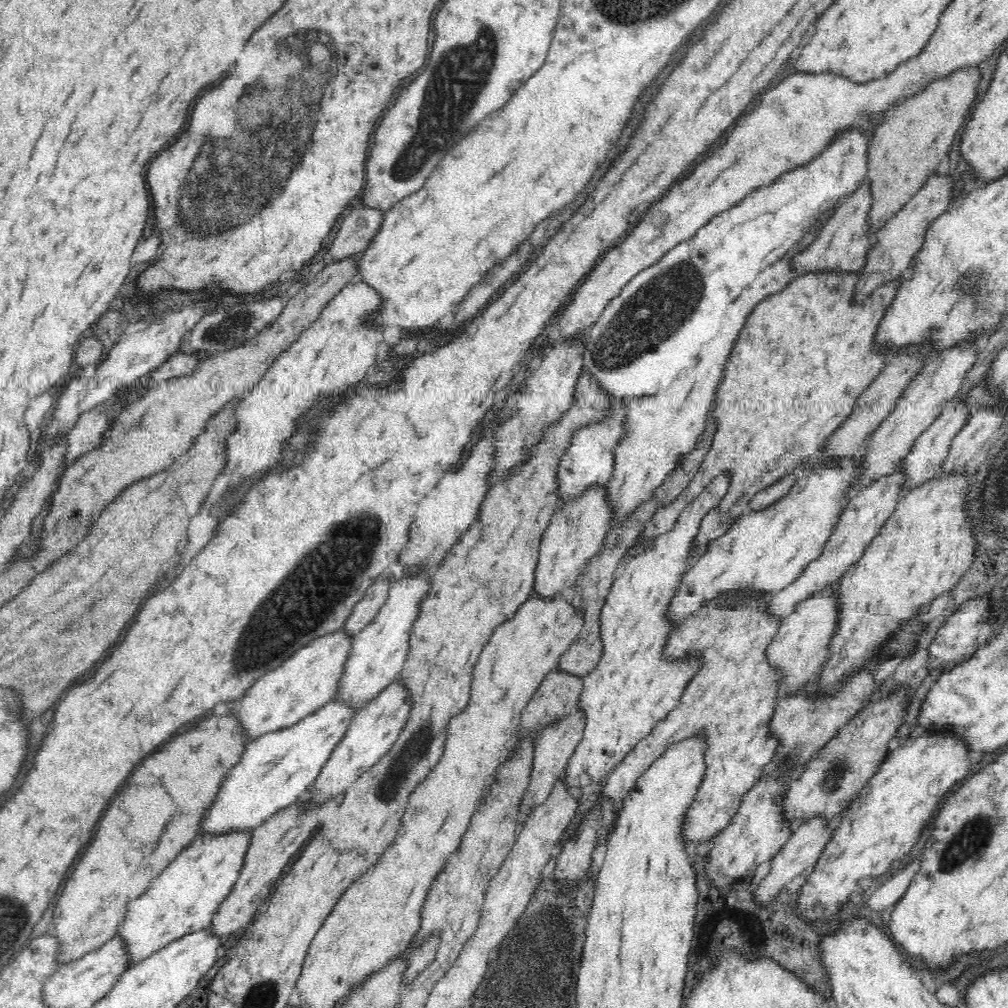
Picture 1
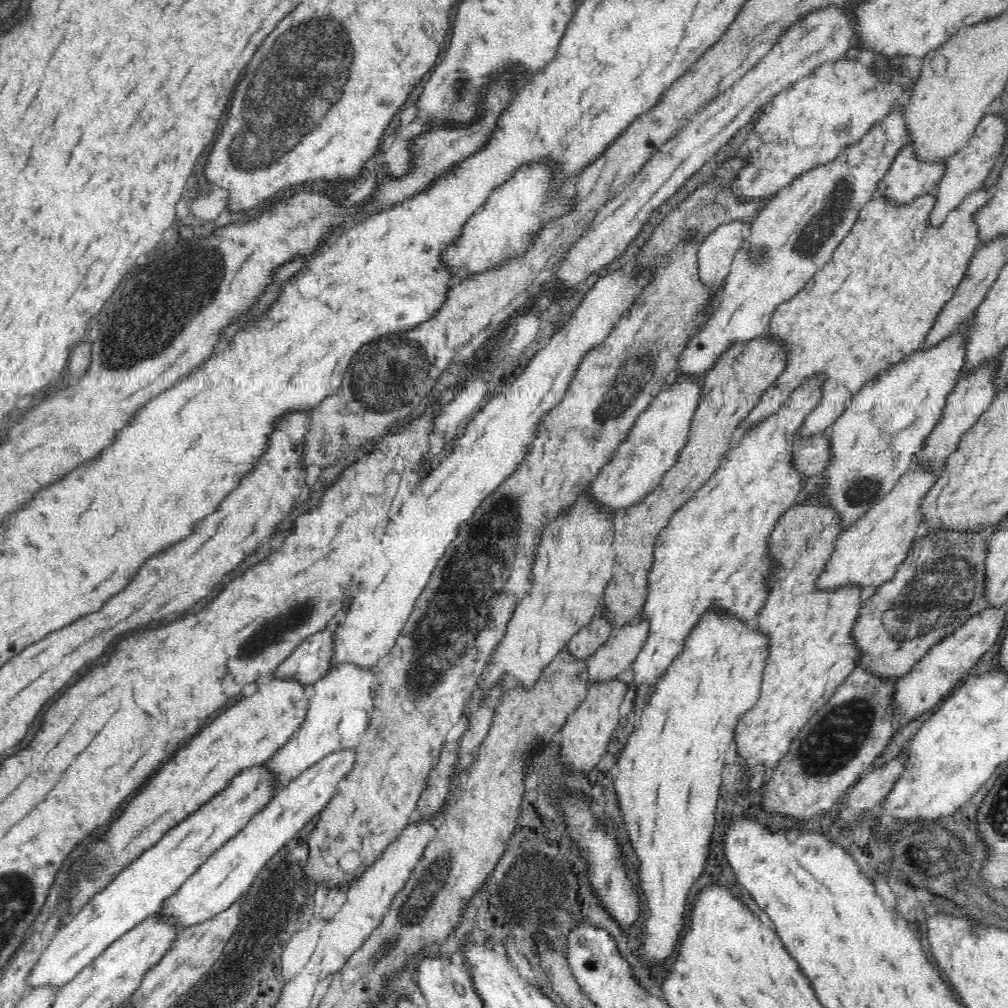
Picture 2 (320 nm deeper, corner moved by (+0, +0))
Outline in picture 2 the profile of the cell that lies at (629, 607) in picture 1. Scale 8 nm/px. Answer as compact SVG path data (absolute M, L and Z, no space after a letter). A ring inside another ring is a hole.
M806 380L800 388L784 401L782 407L761 424L744 434L736 448L730 448L713 476L708 479L676 512L668 524L661 528L653 540L652 560L647 568L647 593L638 617L647 624L647 637L637 657L633 660L632 678L628 680L626 701L644 698L647 702L654 695L656 684L672 662L682 654L688 634L698 626L700 618L709 613L721 613L735 622L741 622L747 630L757 624L757 612L765 599L763 578L771 564L765 558L768 536L776 521L789 510L803 487L804 478L792 471L791 458L796 432L820 398L819 380Z

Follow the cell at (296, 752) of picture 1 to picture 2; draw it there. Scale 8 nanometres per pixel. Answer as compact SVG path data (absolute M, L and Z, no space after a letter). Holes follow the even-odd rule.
M268 761L259 765L250 765L246 768L241 768L236 776L233 776L229 783L220 789L210 800L200 805L194 812L184 817L178 824L172 825L150 848L144 850L132 862L127 864L102 892L92 896L88 900L88 904L81 908L72 920L68 921L58 931L58 934L52 938L52 944L47 949L47 952L36 963L32 976L28 980L30 989L36 985L47 985L54 983L62 988L81 968L90 964L95 960L113 940L116 940L120 935L123 935L129 928L140 924L144 918L154 916L163 908L163 903L168 901L179 889L184 885L187 878L190 878L216 850L222 848L228 840L232 840L242 828L246 828L248 822L255 818L258 812L262 812L278 794L280 790L280 779L278 775L270 769Z

